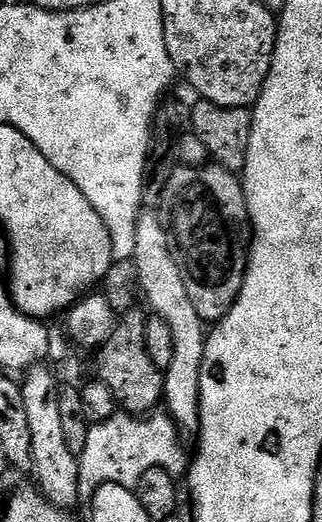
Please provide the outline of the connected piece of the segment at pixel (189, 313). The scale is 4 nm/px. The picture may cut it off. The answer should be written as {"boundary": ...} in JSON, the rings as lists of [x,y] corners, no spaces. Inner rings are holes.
{"boundary":[[[144,211],[139,214],[137,223],[137,251],[133,258],[137,275],[139,276],[139,287],[142,296],[147,296],[147,301],[151,304],[151,309],[158,320],[163,321],[169,327],[173,335],[173,363],[165,370],[165,380],[163,391],[165,394],[165,405],[170,416],[184,434],[194,434],[199,427],[199,388],[201,387],[201,367],[203,366],[203,356],[207,346],[207,333],[205,323],[197,315],[197,310],[193,308],[193,303],[189,303],[189,290],[185,287],[185,279],[181,279],[181,267],[177,267],[177,259],[171,250],[171,239],[167,236],[167,226],[162,220],[159,221],[154,212]]]}

